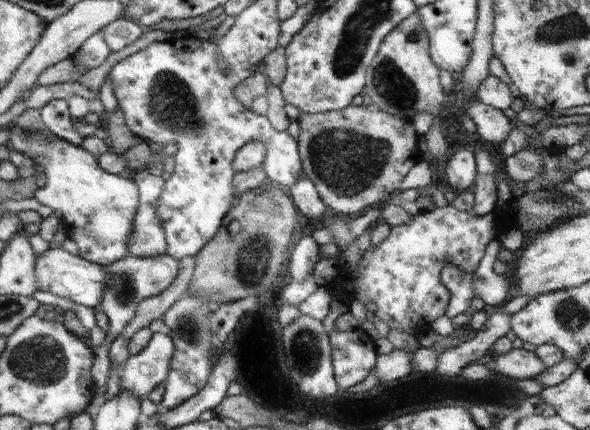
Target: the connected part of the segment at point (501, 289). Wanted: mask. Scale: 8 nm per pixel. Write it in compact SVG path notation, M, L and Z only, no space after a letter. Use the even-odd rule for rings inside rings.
M498 238L487 246L487 255L479 264L478 270L473 272L472 288L476 290L476 298L483 300L488 306L498 306L504 300L512 297L513 285L504 275L494 273L492 262L496 261L502 250Z

